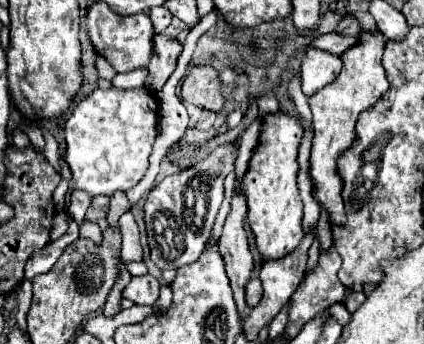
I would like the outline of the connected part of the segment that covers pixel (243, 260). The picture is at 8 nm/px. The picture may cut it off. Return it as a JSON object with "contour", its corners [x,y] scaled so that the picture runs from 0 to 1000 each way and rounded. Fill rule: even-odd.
{"contour":[[[552,564],[547,610],[528,645],[528,674],[519,686],[519,733],[533,756],[533,797],[542,802],[542,826],[552,843],[552,872],[561,890],[561,913],[580,919],[580,820],[599,785],[599,750],[590,738],[580,674],[575,674],[575,628],[580,628],[580,587],[575,564]]]}

